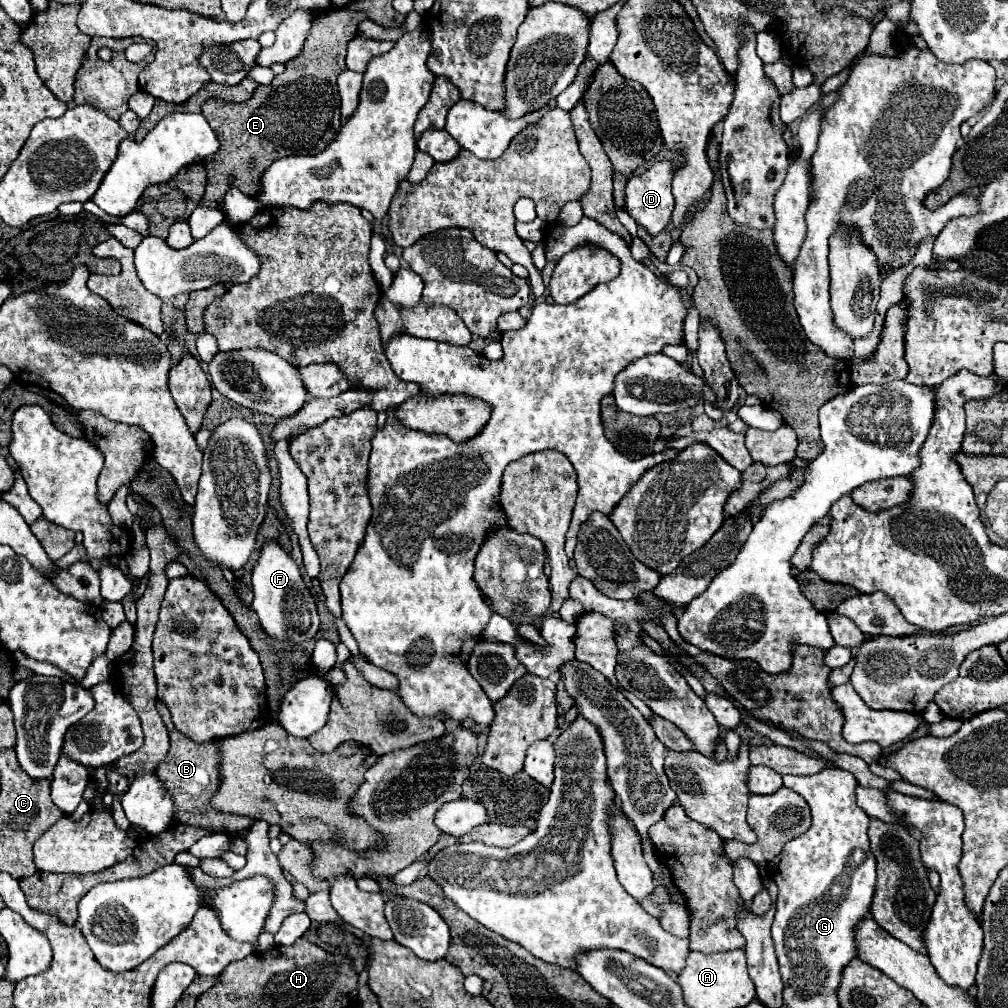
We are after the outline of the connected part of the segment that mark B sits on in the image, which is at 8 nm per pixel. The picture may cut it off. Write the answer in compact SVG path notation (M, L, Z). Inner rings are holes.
M156 701L156 709L162 715L164 725L168 727L170 733L170 751L166 755L166 759L158 765L156 775L160 777L164 789L168 791L168 795L172 795L174 801L174 821L176 823L184 823L184 825L192 825L192 827L200 827L200 829L210 829L212 833L240 833L244 829L248 829L252 825L250 817L240 817L240 815L226 815L220 813L216 809L212 809L210 797L218 787L220 775L218 775L218 749L216 743L194 743L192 739L188 739L186 735L182 735L176 727L172 727L172 719L170 713L166 709L166 705L162 701Z

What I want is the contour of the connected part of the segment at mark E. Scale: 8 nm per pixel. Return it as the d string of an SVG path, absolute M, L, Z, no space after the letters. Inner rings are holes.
M336 9L324 13L312 23L302 53L296 59L290 59L284 65L286 71L274 77L270 85L258 85L244 103L210 99L202 105L202 115L220 139L216 155L204 159L208 183L202 205L224 211L222 197L230 185L238 187L244 195L254 197L260 191L260 175L272 161L286 155L314 155L334 139L342 121L336 77L346 69L346 45L356 37L358 23L364 19L366 15L362 11ZM230 173L234 175L234 181L228 181Z

